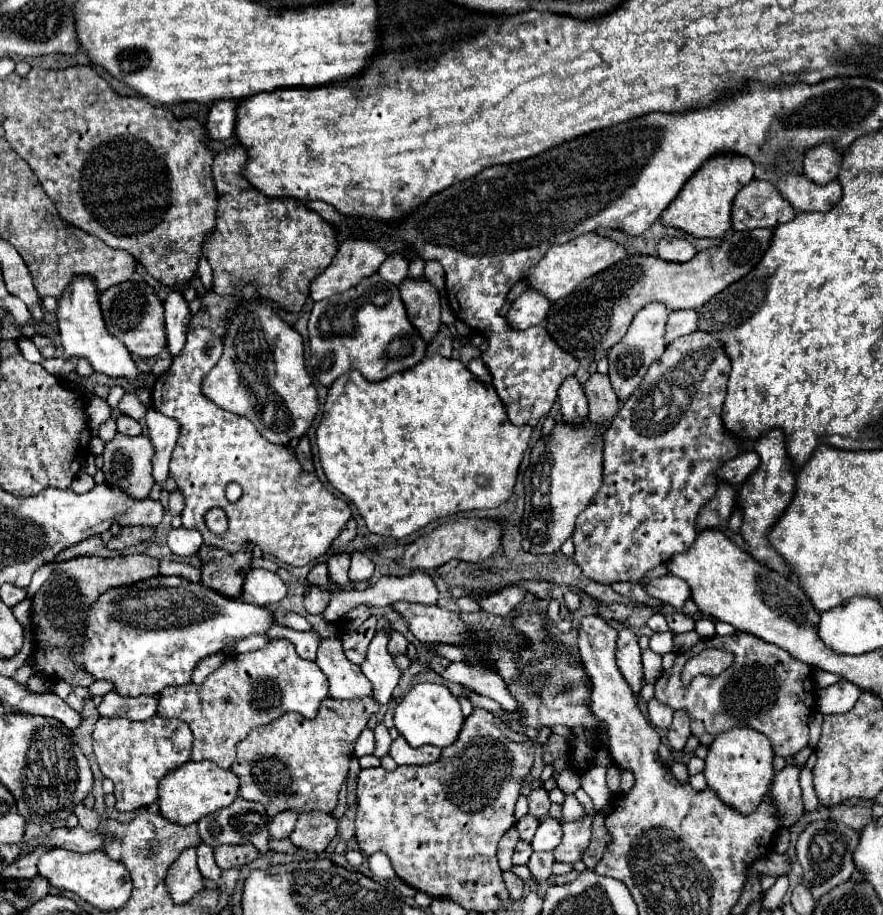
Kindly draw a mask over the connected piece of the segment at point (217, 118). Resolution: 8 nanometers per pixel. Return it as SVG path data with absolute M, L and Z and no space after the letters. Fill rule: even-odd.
M223 99L215 101L205 121L207 137L213 141L229 139L235 129L235 113L237 113L237 101L223 101Z

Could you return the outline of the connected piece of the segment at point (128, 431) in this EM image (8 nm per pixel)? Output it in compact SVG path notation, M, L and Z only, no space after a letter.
M119 415L117 417L117 431L121 435L141 435L141 425L135 419L131 419L129 415Z

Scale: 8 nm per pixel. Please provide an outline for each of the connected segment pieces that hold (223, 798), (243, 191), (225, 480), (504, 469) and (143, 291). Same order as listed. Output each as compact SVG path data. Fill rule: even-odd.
M187 761L179 769L167 773L159 783L159 811L173 823L191 825L201 817L215 813L233 803L239 795L239 777L231 769L221 769L211 761Z
M241 145L221 151L213 161L213 181L219 195L217 227L203 245L203 257L213 267L213 291L217 295L233 295L233 291L245 285L253 285L261 297L275 301L285 311L299 313L309 297L311 281L331 265L337 253L337 233L327 221L323 221L315 211L309 211L303 203L295 199L271 199L253 189L241 173L245 161L247 153Z
M193 327L187 333L187 343L185 343L183 351L173 359L169 371L165 371L163 375L157 377L157 381L151 389L153 409L161 411L165 417L175 419L181 427L179 439L175 443L173 455L171 455L169 475L175 479L177 489L185 497L185 509L181 513L183 527L197 529L203 535L205 545L221 547L223 551L229 551L229 553L245 551L245 545L259 545L263 549L263 553L273 555L283 563L289 563L295 567L307 565L309 561L313 561L329 551L333 539L339 535L339 531L351 519L351 509L343 499L329 493L315 473L303 471L297 457L293 453L289 453L287 447L269 443L253 427L253 423L249 423L247 417L223 411L215 403L209 403L207 399L203 399L203 403L195 403L195 389L201 387L203 369L211 369L213 365L217 365L221 355L223 355L223 339L219 335L215 335L211 329ZM205 343L213 343L209 355L203 351ZM229 483L239 483L243 489L241 499L235 503L229 503L225 497L225 487ZM213 507L223 509L229 519L229 527L223 535L215 535L205 527L205 513Z
M431 355L417 367L377 383L365 381L357 371L341 375L329 387L325 413L317 429L317 447L329 483L355 503L369 531L403 539L435 519L505 503L513 493L531 433L529 425L515 427L509 423L491 383L473 377L459 359Z
M125 281L115 285L99 295L99 305L103 311L105 325L113 337L117 337L131 355L137 357L155 357L165 349L165 321L163 321L163 303L159 301L153 287L147 283Z

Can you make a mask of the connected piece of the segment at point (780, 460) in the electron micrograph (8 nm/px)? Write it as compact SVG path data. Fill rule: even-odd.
M775 429L775 431L769 431L767 435L763 435L755 441L753 449L761 457L761 463L759 463L757 471L753 471L747 477L747 481L741 485L741 489L737 491L737 505L743 511L741 535L743 535L745 543L749 545L749 553L753 555L753 559L757 559L767 569L789 577L791 571L789 571L787 561L767 541L767 535L769 535L771 527L777 523L781 513L787 509L787 505L791 503L793 493L795 493L795 473L787 471L789 469L789 457L787 457L783 439L785 437L783 437L781 429Z

